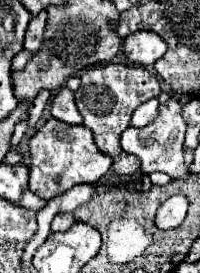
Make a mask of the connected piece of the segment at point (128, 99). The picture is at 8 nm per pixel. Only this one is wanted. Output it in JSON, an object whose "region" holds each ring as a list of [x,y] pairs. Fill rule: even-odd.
{"region":[[[107,63],[101,67],[93,67],[81,75],[81,87],[75,91],[77,109],[83,115],[83,125],[93,131],[97,147],[113,159],[113,171],[119,175],[133,175],[139,171],[141,161],[135,155],[129,155],[121,149],[119,137],[129,127],[131,113],[145,101],[159,97],[161,87],[151,69],[137,67],[131,63]]]}

